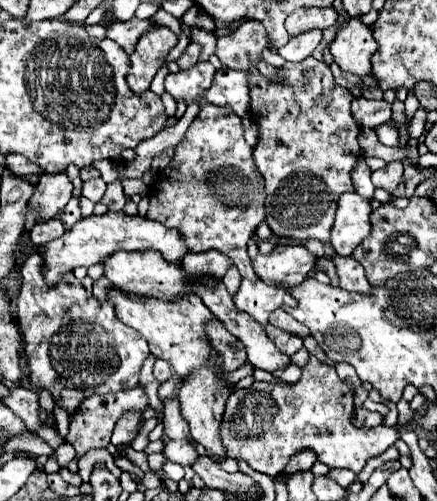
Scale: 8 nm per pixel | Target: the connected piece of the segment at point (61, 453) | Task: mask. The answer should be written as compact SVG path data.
M67 442L57 448L52 456L60 467L66 467L67 464L75 458L76 452L73 446Z

